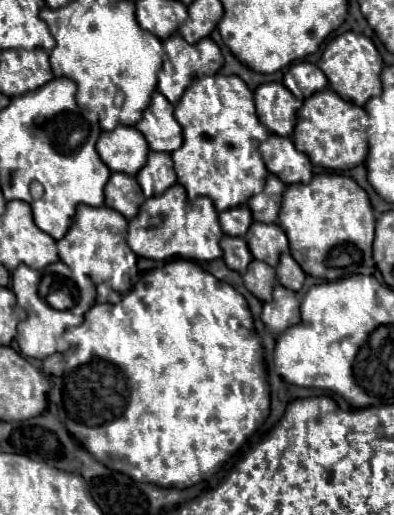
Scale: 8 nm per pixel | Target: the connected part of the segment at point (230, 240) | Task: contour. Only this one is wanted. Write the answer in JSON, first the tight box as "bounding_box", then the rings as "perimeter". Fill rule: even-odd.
{"bounding_box":[221,235,253,275],"perimeter":[[[225,235],[221,239],[221,249],[223,249],[223,259],[225,259],[227,267],[243,275],[245,269],[247,269],[247,265],[253,259],[253,255],[249,253],[249,247],[245,245],[245,239]]]}

